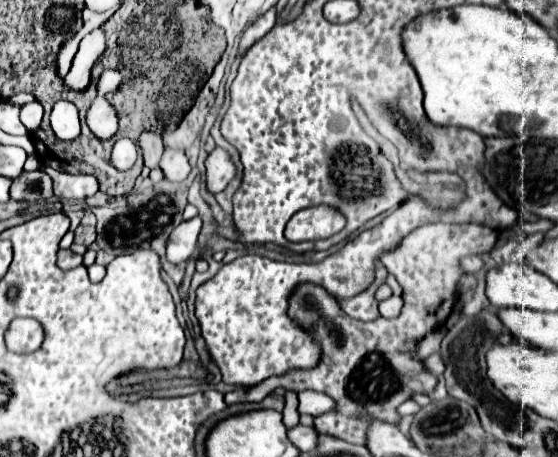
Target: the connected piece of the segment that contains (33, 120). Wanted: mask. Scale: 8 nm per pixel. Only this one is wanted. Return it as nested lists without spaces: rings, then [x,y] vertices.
[[[32,101],[28,105],[22,107],[22,113],[20,113],[20,119],[24,123],[24,127],[28,129],[28,135],[32,135],[38,127],[40,127],[40,121],[42,121],[42,105],[38,101]]]

